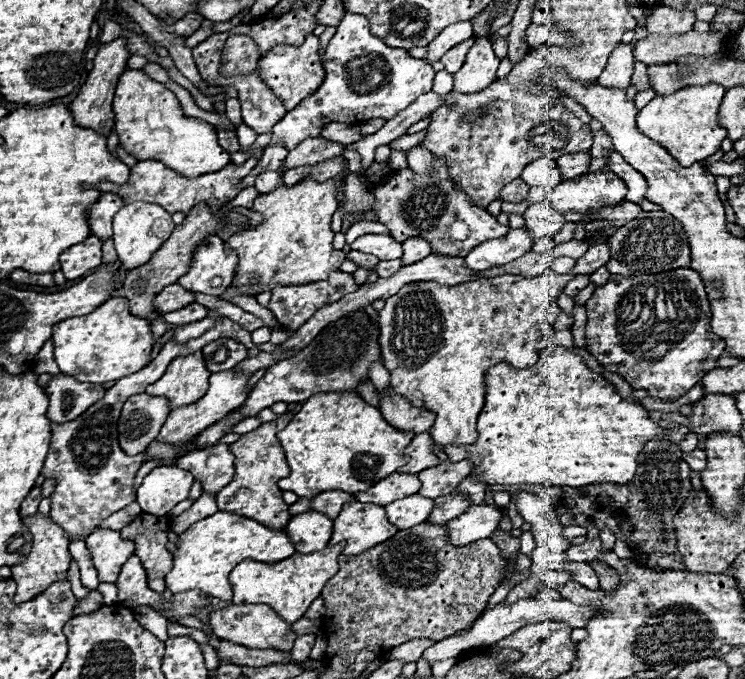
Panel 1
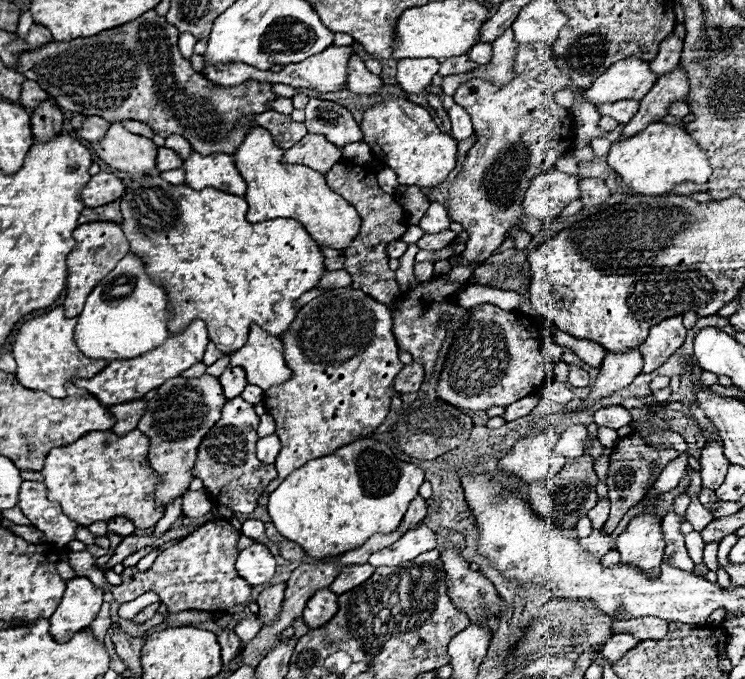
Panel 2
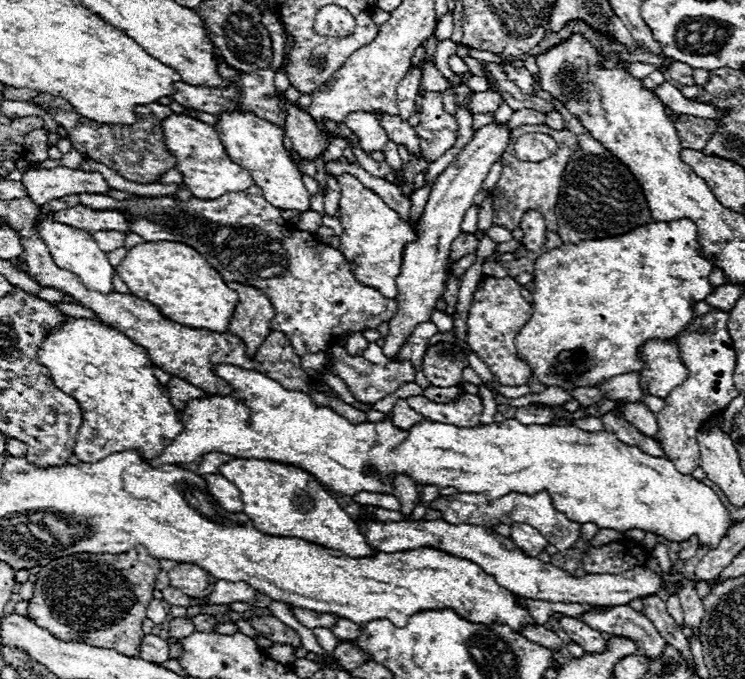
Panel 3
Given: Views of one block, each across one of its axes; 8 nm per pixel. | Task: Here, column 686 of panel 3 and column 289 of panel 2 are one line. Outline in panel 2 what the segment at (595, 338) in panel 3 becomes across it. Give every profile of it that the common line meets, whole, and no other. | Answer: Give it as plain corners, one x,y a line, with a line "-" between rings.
144,174
134,180
126,180
126,194
120,198
122,230
130,242
130,252
136,254
146,268
146,274
160,284
168,294
168,330
182,332
186,324
200,318
208,326
210,340
224,352
236,352
248,338
250,324
258,324
262,330
280,336
288,330
296,316
294,302
308,290
312,290
322,274
324,258
316,242
308,232
290,218
274,218
260,224
246,222
246,200
214,188
194,190
186,184
170,184
160,176

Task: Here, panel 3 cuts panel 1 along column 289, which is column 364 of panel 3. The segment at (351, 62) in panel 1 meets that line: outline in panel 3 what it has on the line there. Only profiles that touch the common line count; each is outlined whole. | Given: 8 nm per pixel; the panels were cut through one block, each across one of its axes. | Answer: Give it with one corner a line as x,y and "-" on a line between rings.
352,112
346,116
344,124
360,138
360,144
366,152
382,152
388,142
388,136
374,112

